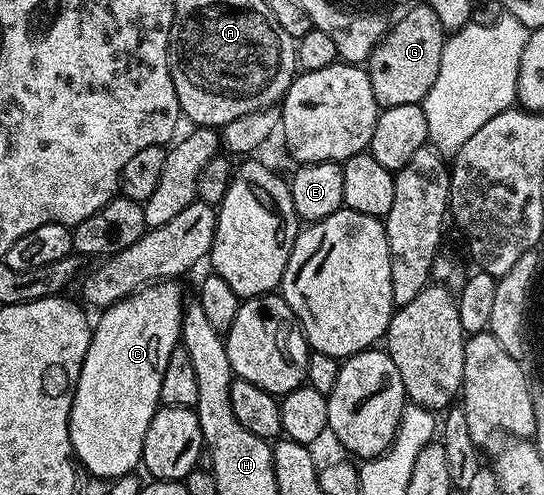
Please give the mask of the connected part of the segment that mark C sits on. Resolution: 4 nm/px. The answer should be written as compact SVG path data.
M167 279L145 285L115 305L107 305L101 310L99 317L102 318L93 322L88 355L84 355L70 408L70 442L81 468L94 477L129 477L135 472L134 468L142 465L144 435L148 435L148 423L152 423L152 415L160 407L164 371L172 351L179 348L182 336L184 300L178 284L177 280Z

